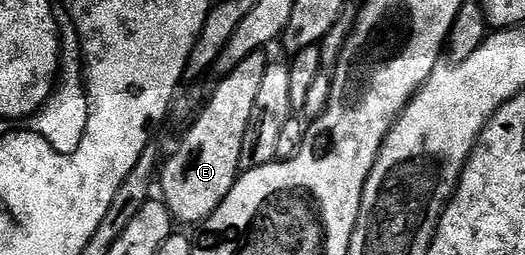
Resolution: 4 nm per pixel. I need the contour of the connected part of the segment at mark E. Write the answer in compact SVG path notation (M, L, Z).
M261 52L246 56L242 64L227 71L216 86L212 99L204 111L192 122L184 139L176 146L172 155L167 155L158 174L158 194L168 205L173 219L180 222L202 224L216 210L216 205L230 192L241 173L240 157L242 140L246 140L246 124L250 124L250 112L254 112L254 99L262 76L266 76L269 55Z

